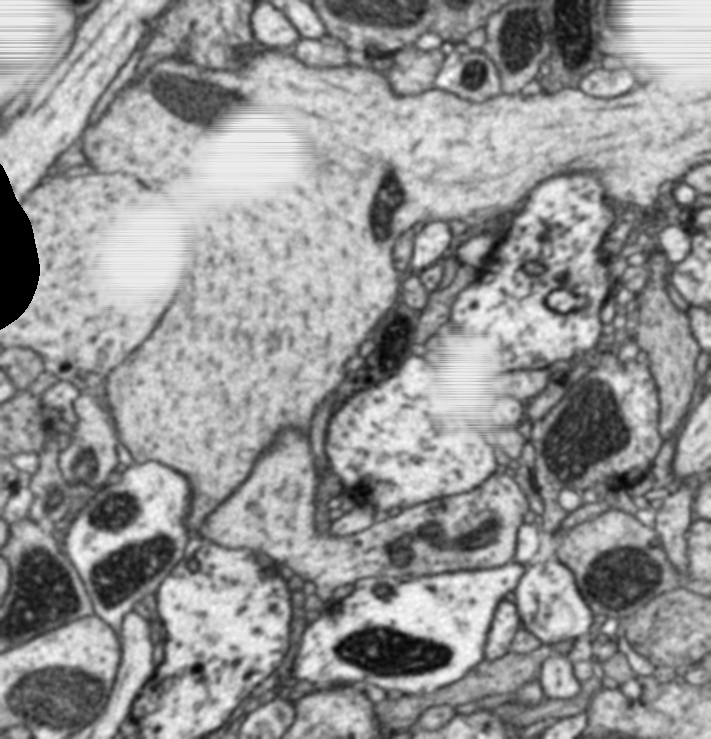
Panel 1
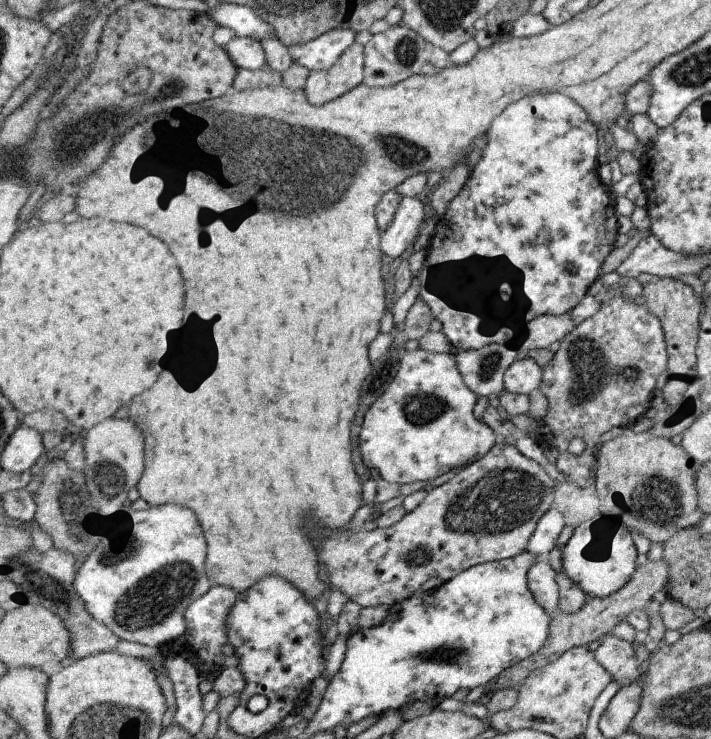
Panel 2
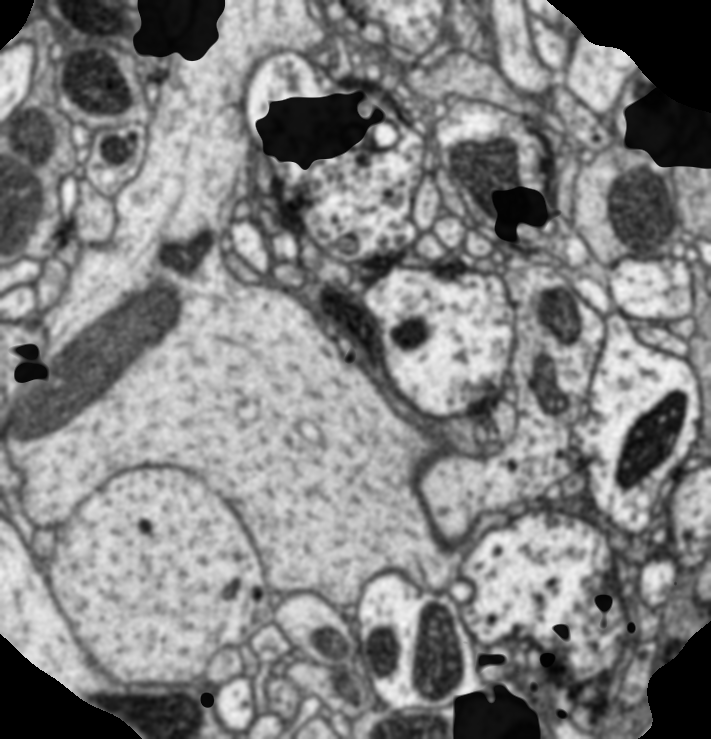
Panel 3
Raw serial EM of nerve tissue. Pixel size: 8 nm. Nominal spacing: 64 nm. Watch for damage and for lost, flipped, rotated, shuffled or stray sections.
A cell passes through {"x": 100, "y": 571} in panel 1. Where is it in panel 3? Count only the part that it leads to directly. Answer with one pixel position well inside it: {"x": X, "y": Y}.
{"x": 416, "y": 650}

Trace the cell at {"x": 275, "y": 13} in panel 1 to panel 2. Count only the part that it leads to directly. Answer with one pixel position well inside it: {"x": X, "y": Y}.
{"x": 248, "y": 54}

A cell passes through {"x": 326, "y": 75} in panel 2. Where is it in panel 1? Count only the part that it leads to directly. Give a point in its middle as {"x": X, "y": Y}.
{"x": 416, "y": 69}

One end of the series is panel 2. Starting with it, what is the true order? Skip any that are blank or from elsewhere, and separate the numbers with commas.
2, 3, 1

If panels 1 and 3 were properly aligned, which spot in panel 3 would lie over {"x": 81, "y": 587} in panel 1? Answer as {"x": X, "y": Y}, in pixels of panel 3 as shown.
{"x": 432, "y": 702}

